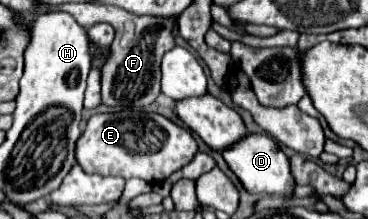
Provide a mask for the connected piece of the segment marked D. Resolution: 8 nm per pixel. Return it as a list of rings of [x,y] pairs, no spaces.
[[[246,133],[240,141],[224,149],[222,157],[228,163],[228,167],[236,173],[236,177],[242,181],[246,191],[258,195],[290,197],[290,191],[294,189],[294,179],[290,175],[290,161],[268,133]]]

